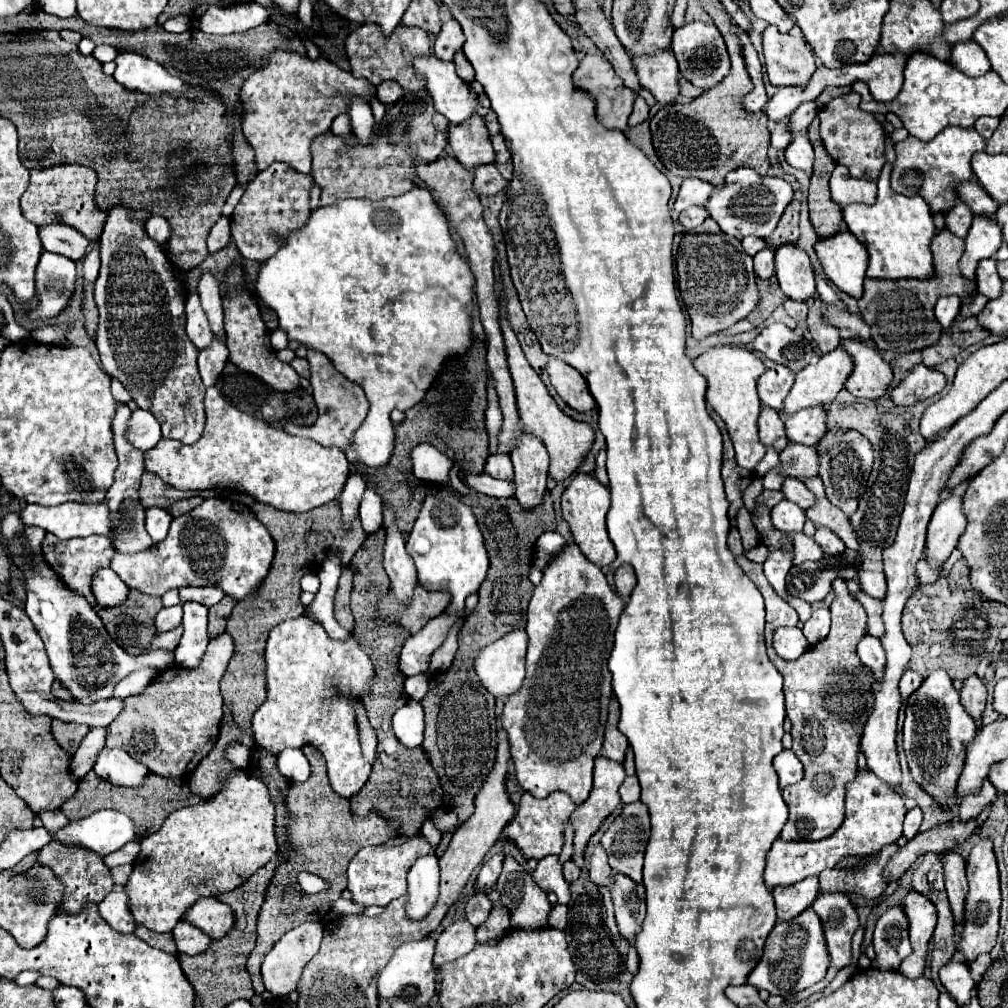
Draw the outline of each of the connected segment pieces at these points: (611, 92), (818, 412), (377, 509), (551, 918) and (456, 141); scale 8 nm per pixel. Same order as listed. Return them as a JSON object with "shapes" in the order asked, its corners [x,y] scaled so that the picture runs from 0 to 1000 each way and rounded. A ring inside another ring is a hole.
{"shapes":[[[[582,55],[568,72],[568,84],[570,84],[570,88],[580,90],[582,94],[586,94],[590,98],[594,122],[598,122],[602,128],[612,128],[612,130],[622,128],[622,118],[628,110],[628,100],[632,94],[630,94],[630,90],[626,90],[624,86],[618,84],[618,80],[610,74],[606,63],[600,57]]],[[[803,404],[779,414],[779,430],[785,439],[809,441],[816,434],[816,428],[820,428],[818,404]]],[[[364,485],[360,489],[358,501],[356,501],[356,511],[358,511],[358,519],[360,519],[362,529],[370,529],[372,525],[378,523],[378,519],[380,519],[378,495],[376,495],[376,491],[372,487]]],[[[553,896],[547,900],[545,908],[543,908],[543,914],[545,914],[545,920],[551,920],[551,922],[561,922],[561,916],[563,916],[563,900]]],[[[469,112],[461,122],[445,124],[443,138],[451,150],[451,158],[461,168],[491,160],[491,150],[487,146],[485,132],[481,128],[479,116],[475,116],[473,112]]]]}

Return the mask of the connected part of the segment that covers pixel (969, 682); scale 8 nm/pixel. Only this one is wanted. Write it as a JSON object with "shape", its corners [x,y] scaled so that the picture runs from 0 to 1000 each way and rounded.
{"shape":[[[963,670],[961,674],[955,676],[951,689],[953,689],[953,699],[957,701],[957,705],[967,713],[967,717],[970,717],[971,720],[973,707],[977,703],[977,695],[979,695],[979,684],[977,684],[975,676],[969,670]]]}

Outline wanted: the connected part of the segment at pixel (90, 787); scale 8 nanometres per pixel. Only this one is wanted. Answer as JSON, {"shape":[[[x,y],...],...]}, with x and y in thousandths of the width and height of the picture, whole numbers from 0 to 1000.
{"shape":[[[88,767],[84,769],[84,773],[78,777],[78,795],[72,795],[74,803],[72,803],[72,809],[66,809],[68,813],[76,813],[76,811],[86,811],[88,807],[94,807],[98,803],[116,803],[116,805],[122,805],[126,809],[130,809],[130,813],[134,814],[134,820],[136,820],[136,828],[138,830],[146,830],[154,824],[158,824],[158,820],[162,818],[164,811],[178,803],[178,801],[184,801],[186,799],[186,793],[191,793],[191,797],[199,797],[201,793],[191,789],[186,775],[184,773],[164,773],[164,771],[158,771],[158,769],[152,769],[148,767],[142,775],[142,779],[138,781],[118,781],[118,779],[112,779],[104,773],[98,775],[98,771],[94,767]]]}

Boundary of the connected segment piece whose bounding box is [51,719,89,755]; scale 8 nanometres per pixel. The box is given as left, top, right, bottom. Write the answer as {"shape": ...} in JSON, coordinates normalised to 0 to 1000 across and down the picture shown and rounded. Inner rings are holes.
{"shape":[[[53,713],[51,725],[53,725],[53,731],[57,733],[57,737],[59,737],[68,749],[72,749],[72,747],[76,745],[78,737],[82,735],[82,731],[86,729],[88,721],[86,721],[86,719],[74,719],[74,717],[64,717],[64,715]]]}

